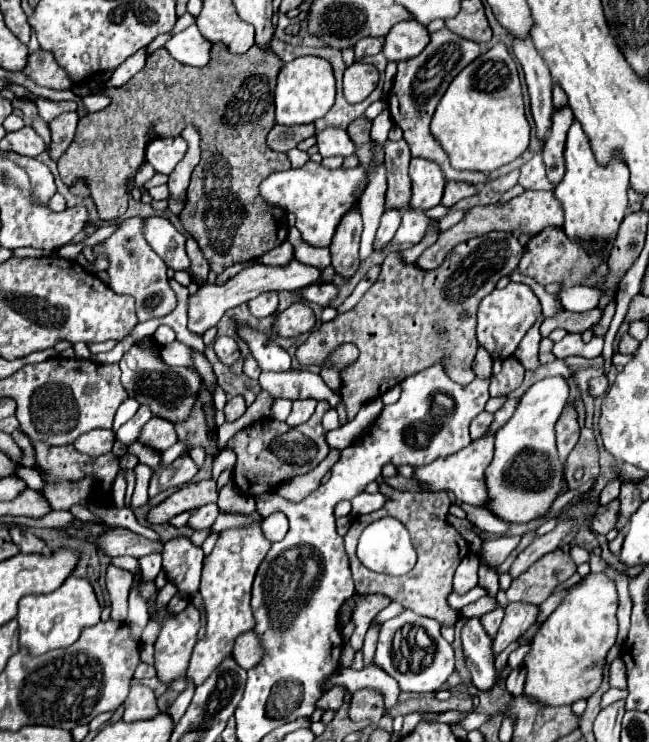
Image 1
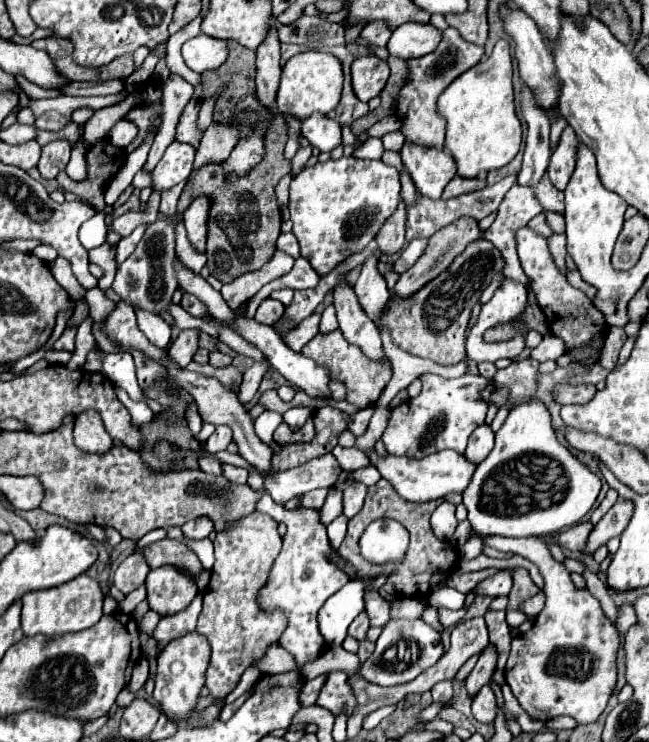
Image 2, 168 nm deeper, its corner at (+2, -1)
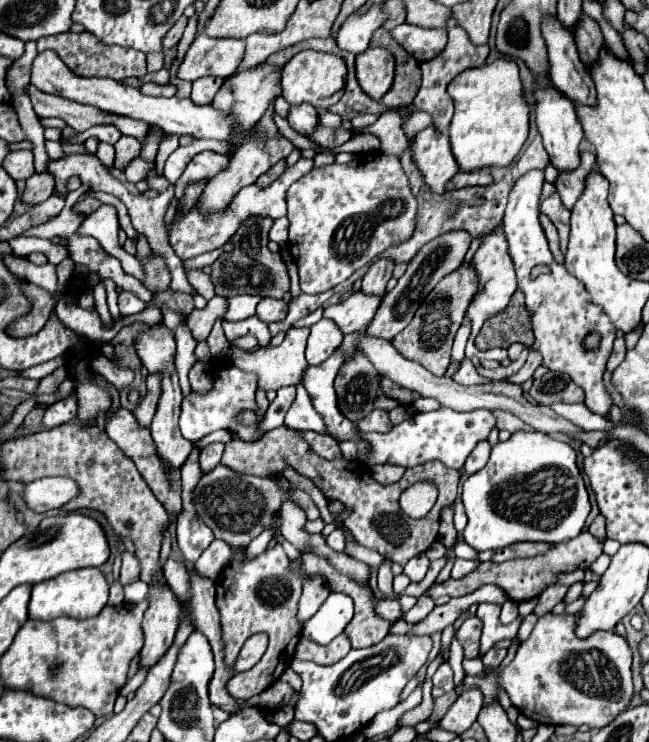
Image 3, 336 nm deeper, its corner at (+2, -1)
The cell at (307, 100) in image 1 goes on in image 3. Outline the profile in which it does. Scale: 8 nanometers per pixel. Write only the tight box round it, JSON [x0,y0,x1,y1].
[281,51,347,109]

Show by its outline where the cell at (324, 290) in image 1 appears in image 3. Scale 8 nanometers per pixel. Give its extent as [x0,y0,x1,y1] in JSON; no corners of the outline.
[225,295,263,321]

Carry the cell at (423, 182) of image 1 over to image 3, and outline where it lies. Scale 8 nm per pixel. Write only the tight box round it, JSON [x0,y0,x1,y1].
[411,127,459,195]

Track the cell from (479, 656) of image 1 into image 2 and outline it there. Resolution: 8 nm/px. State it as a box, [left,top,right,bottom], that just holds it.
[473,685,497,725]

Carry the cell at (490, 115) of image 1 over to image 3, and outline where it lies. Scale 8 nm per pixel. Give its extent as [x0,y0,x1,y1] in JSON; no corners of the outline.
[447,57,529,173]

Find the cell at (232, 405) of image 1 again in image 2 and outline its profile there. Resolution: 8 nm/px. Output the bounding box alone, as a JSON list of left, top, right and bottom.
[205,425,233,453]

